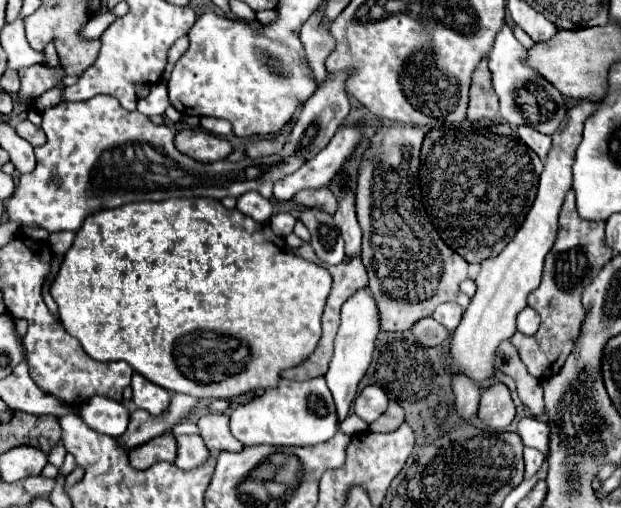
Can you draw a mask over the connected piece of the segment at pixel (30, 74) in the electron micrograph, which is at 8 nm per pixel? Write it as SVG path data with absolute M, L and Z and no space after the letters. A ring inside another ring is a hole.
M32 64L28 68L18 70L20 74L20 92L18 92L18 104L24 106L26 110L36 110L34 102L48 92L50 88L54 88L56 84L62 82L62 78L66 76L62 66L50 68L46 64Z

